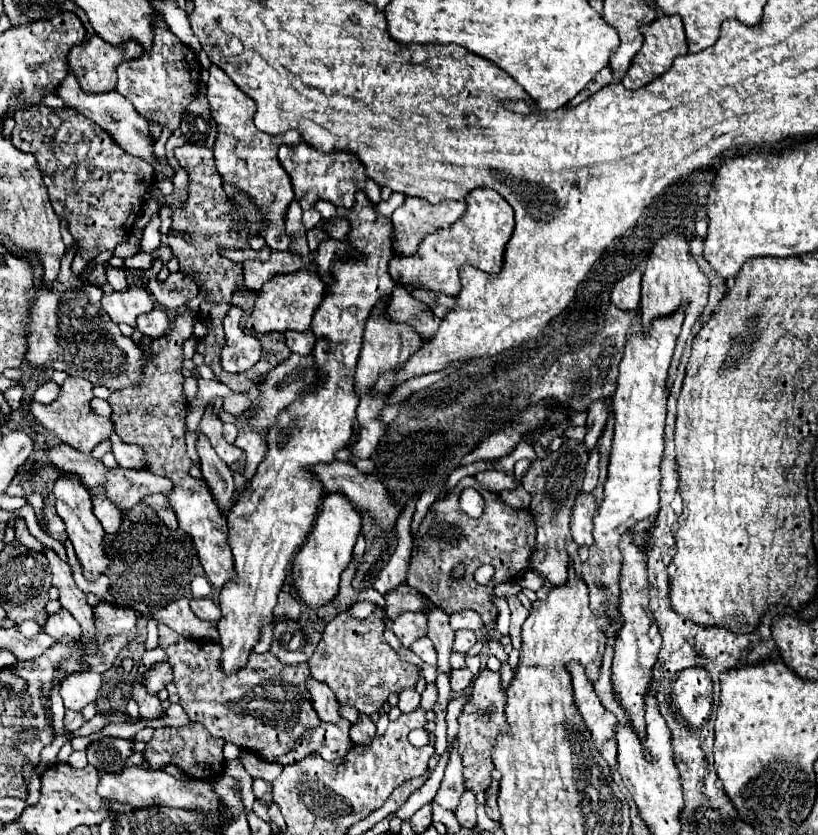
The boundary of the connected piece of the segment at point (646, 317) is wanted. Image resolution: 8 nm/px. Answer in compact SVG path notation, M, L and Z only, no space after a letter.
M671 232L665 234L653 248L649 260L647 260L647 268L643 274L643 282L641 282L641 318L643 318L643 330L649 332L653 326L653 320L657 318L667 318L671 316L675 310L679 310L681 306L685 306L685 322L683 322L683 330L679 334L679 344L677 350L673 354L673 362L669 368L669 376L667 376L667 390L671 390L675 374L677 374L677 366L679 366L679 358L683 354L687 336L691 334L693 324L697 322L697 318L701 318L705 306L707 306L707 292L709 292L709 282L703 276L703 272L699 270L697 262L693 260L693 256L689 254L689 244L685 240L685 236L681 232Z

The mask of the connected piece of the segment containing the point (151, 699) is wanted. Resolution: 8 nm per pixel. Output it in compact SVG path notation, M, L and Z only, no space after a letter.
M143 672L135 682L133 682L133 692L131 692L131 696L137 700L137 704L139 704L139 714L143 716L143 718L161 718L163 714L165 714L165 710L161 708L161 702L159 702L159 698L155 696L155 694L149 694L147 692L147 688L145 688L145 674L147 672Z

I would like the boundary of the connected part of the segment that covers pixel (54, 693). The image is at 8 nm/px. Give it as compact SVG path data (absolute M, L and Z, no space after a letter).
M55 681L54 686L51 690L51 711L53 713L53 727L54 727L54 736L61 735L64 732L64 713L65 707L62 701L62 698L59 693L60 683Z

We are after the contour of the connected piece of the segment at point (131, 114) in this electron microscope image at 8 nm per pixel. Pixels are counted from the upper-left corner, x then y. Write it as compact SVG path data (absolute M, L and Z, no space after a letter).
M67 74L65 80L57 86L55 96L59 96L69 108L79 110L83 116L91 118L95 124L99 124L103 130L107 130L113 136L113 140L117 140L117 144L121 144L121 148L125 148L125 152L129 152L133 156L147 156L149 160L153 160L153 166L157 168L157 178L173 176L173 168L167 162L159 162L153 154L153 148L151 148L153 142L149 140L147 120L143 120L143 116L133 108L133 104L129 104L129 100L125 100L125 96L121 96L117 90L99 92L99 94L83 92L77 78L73 74Z

